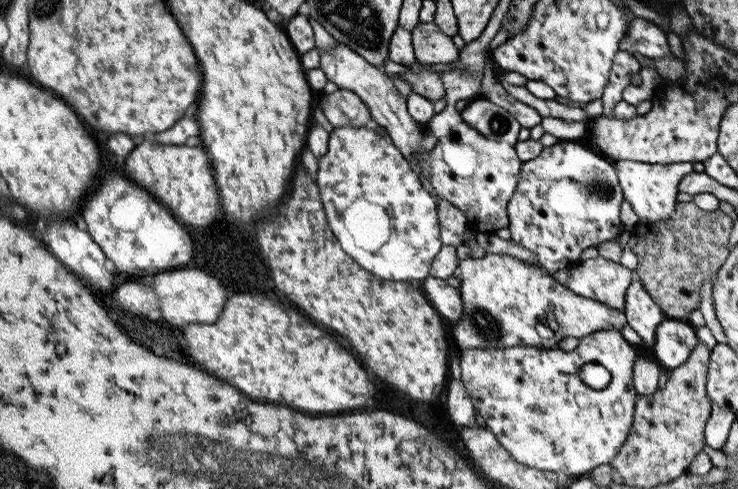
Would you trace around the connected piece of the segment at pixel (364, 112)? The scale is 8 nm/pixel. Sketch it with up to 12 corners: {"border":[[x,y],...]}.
{"border":[[351,90],[320,94],[334,127],[374,124],[368,107]]}

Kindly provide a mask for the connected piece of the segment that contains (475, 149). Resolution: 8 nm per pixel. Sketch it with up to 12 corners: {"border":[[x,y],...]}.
{"border":[[462,121],[429,152],[433,190],[496,234],[520,180],[514,145]]}

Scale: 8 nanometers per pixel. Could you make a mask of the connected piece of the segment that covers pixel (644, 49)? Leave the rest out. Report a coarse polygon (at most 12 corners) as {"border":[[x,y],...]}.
{"border":[[634,17],[620,51],[648,58],[674,55],[667,33]]}

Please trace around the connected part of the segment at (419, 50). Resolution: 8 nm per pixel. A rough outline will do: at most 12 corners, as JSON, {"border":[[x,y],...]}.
{"border":[[420,21],[411,33],[421,65],[459,58],[452,37],[433,22]]}

